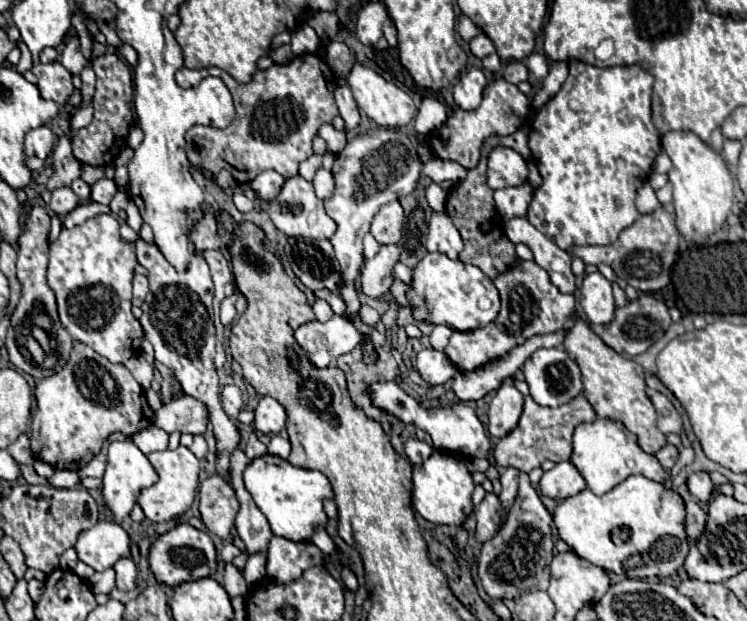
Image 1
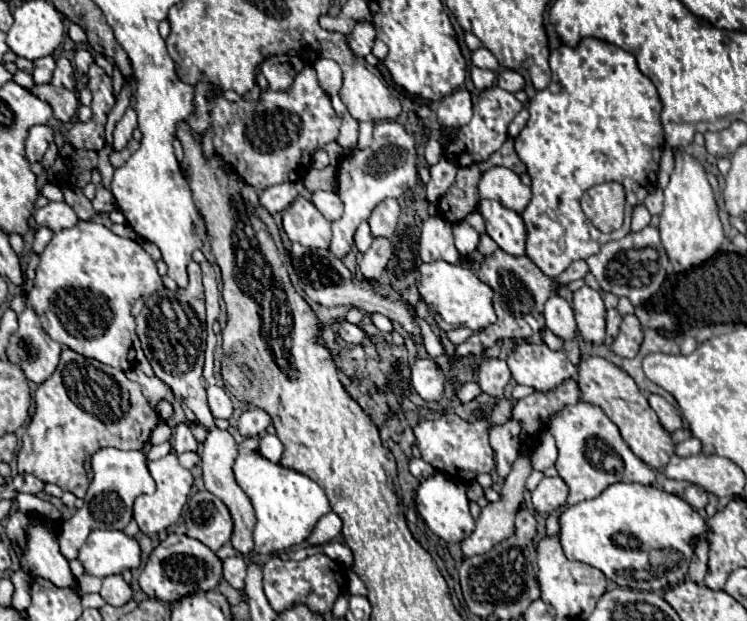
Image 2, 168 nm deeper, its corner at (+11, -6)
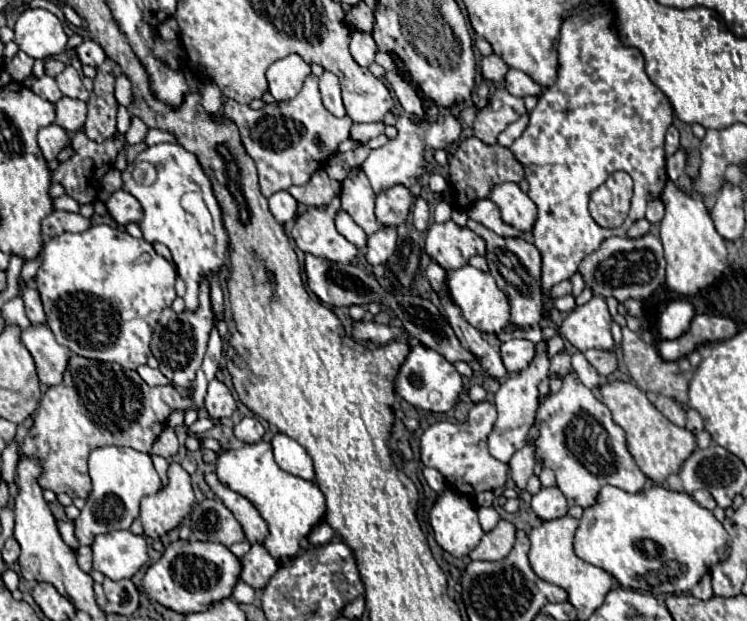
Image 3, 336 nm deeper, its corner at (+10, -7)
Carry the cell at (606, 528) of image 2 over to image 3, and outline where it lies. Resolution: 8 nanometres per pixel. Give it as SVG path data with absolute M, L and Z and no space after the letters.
M605 485L597 501L583 511L575 531L575 555L611 573L623 587L659 593L689 591L715 563L727 559L731 539L711 511L699 507L691 495L659 485L641 493L625 493Z

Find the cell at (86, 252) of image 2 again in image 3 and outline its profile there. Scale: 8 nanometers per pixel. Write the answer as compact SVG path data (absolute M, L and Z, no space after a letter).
M93 225L83 233L61 233L47 239L43 245L43 263L35 275L35 283L43 301L47 325L57 343L69 347L81 357L119 363L125 369L145 365L151 353L149 341L157 319L175 299L173 265L157 255L153 245L145 239L133 239L125 229L109 225Z

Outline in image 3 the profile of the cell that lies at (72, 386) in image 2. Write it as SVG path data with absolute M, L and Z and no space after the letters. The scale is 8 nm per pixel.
M71 355L63 381L49 387L41 397L35 423L21 445L21 455L39 463L39 485L43 489L67 493L71 499L85 499L91 493L87 457L93 449L127 445L149 453L153 441L167 427L167 417L179 407L187 407L187 401L173 385L151 389L137 371L123 373L115 363L105 365Z

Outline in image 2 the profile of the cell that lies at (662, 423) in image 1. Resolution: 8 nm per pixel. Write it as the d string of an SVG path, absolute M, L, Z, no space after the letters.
M650 394L650 396L648 396L648 402L650 402L652 410L658 414L662 426L664 426L668 432L674 432L674 430L678 430L678 428L682 426L682 418L680 418L680 414L676 412L676 408L674 408L668 400L664 400L662 396Z

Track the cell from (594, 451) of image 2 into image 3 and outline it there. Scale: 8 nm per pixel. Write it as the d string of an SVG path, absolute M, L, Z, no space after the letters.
M571 371L559 393L539 399L537 423L541 435L537 441L537 455L545 467L557 475L557 485L565 493L569 505L589 507L603 485L615 485L627 493L639 493L647 477L635 465L625 445L625 433L611 419L611 411L587 389Z

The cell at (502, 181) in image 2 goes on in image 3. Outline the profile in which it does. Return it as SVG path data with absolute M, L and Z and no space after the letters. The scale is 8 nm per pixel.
M517 183L493 185L489 199L499 207L505 223L517 227L523 233L531 231L537 217L537 205L531 201L527 193L519 189Z

